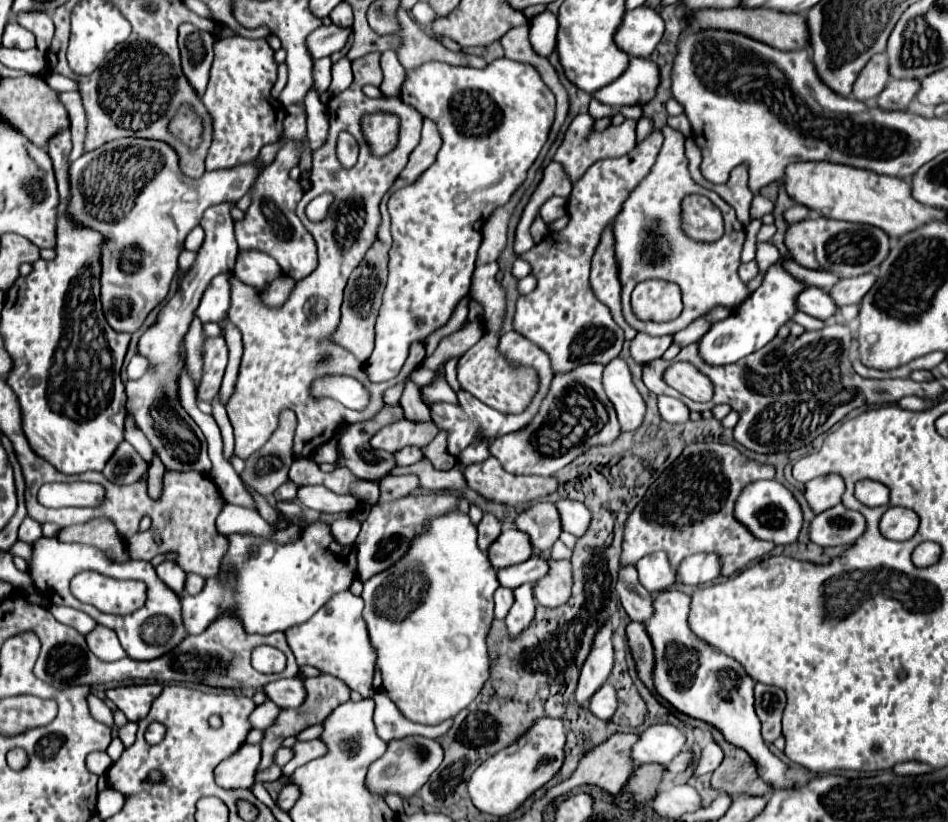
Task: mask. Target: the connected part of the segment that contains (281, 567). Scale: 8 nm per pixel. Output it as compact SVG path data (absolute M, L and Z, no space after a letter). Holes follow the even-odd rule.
M302 522L300 524L300 534L294 542L280 544L272 538L264 536L254 536L254 534L230 534L228 538L228 552L220 562L220 572L214 578L208 578L204 588L196 596L182 596L182 614L184 614L184 624L190 634L202 634L210 622L220 618L222 614L230 612L234 614L240 622L242 628L248 634L272 634L276 630L288 630L290 626L302 624L308 618L314 616L314 612L324 606L336 592L348 590L350 584L358 576L358 562L356 562L356 548L354 546L344 546L338 544L330 532L328 522ZM222 574L234 574L236 584L228 586L224 580L220 580Z

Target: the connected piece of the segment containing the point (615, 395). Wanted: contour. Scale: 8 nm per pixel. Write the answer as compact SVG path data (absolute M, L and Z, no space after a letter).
M614 358L614 362L608 362L604 366L602 384L606 390L608 400L616 408L616 416L622 430L636 430L642 424L646 406L636 390L630 370L622 358Z

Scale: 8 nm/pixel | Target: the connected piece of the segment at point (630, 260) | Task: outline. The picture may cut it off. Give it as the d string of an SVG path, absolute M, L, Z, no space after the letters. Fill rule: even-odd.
M670 126L662 128L664 144L652 166L650 174L634 188L628 200L622 204L620 214L616 216L614 230L614 250L618 258L618 280L622 286L622 314L624 320L638 332L650 336L666 336L676 334L692 320L704 316L716 306L736 308L750 294L746 284L738 278L740 252L744 244L744 226L738 222L734 208L726 204L718 194L698 186L688 174L688 158L684 156L684 136ZM688 194L704 194L708 196L722 212L724 218L724 236L716 242L698 242L686 236L682 230L682 200ZM644 280L668 280L682 288L682 314L670 324L642 322L632 314L630 294L638 282Z

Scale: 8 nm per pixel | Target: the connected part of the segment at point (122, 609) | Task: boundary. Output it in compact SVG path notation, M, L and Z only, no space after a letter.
M82 572L70 582L72 594L104 614L132 614L146 602L146 586L138 580L114 580L98 572Z

